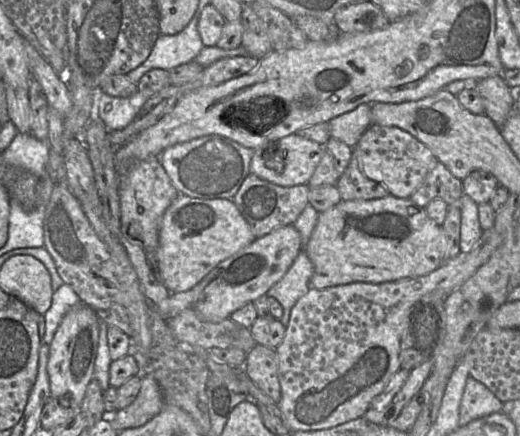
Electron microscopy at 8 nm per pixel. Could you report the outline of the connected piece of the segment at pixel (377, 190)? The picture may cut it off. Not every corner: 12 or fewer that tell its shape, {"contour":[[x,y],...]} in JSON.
{"contour":[[354,149],[336,187],[343,201],[380,199],[383,184],[363,174]]}

